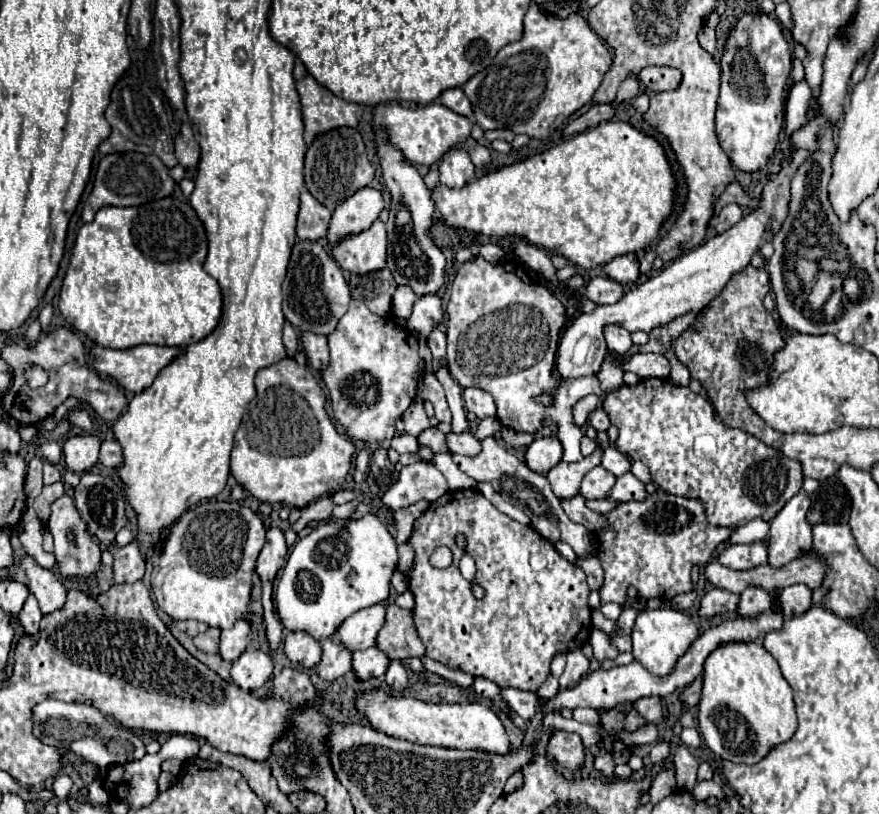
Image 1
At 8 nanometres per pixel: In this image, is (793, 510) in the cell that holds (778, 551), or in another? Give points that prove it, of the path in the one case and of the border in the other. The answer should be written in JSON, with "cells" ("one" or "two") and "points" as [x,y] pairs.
{"cells":"one","points":[[785,531]]}

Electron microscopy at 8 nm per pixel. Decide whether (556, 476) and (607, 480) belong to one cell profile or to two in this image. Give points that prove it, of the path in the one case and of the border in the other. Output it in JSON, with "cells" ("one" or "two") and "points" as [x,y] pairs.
{"cells":"two","points":[[580,493],[580,487],[583,478],[585,477],[585,474],[588,474],[589,470],[592,470],[593,468],[595,468],[595,466],[600,465]]}

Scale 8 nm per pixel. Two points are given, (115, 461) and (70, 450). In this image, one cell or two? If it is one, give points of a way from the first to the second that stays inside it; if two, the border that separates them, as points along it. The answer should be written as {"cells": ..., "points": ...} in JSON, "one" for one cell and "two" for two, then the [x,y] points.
{"cells":"two","points":[[99,466],[98,459],[100,454],[100,447],[102,446],[103,440]]}

